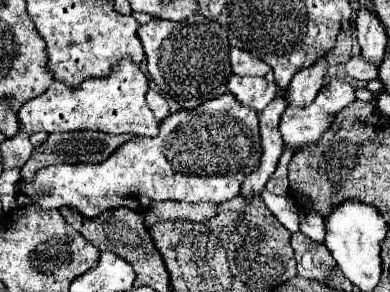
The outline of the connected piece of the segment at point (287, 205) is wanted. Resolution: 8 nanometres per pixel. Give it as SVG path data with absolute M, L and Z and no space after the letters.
M263 190L261 198L265 206L275 214L275 218L291 233L299 231L299 215L294 202L287 196L275 196L267 190Z

